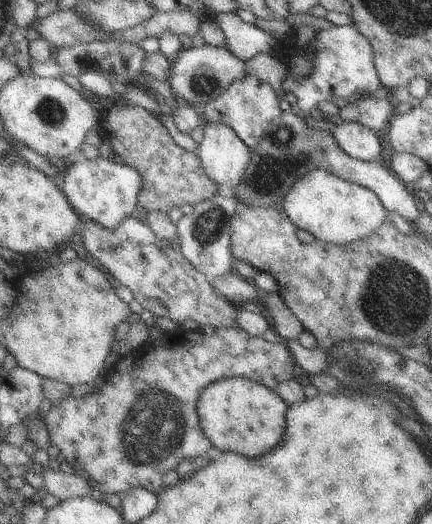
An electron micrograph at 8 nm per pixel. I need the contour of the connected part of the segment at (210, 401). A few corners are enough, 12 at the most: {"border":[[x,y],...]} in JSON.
{"border":[[249,378],[199,394],[218,453],[257,458],[285,432],[290,406]]}

